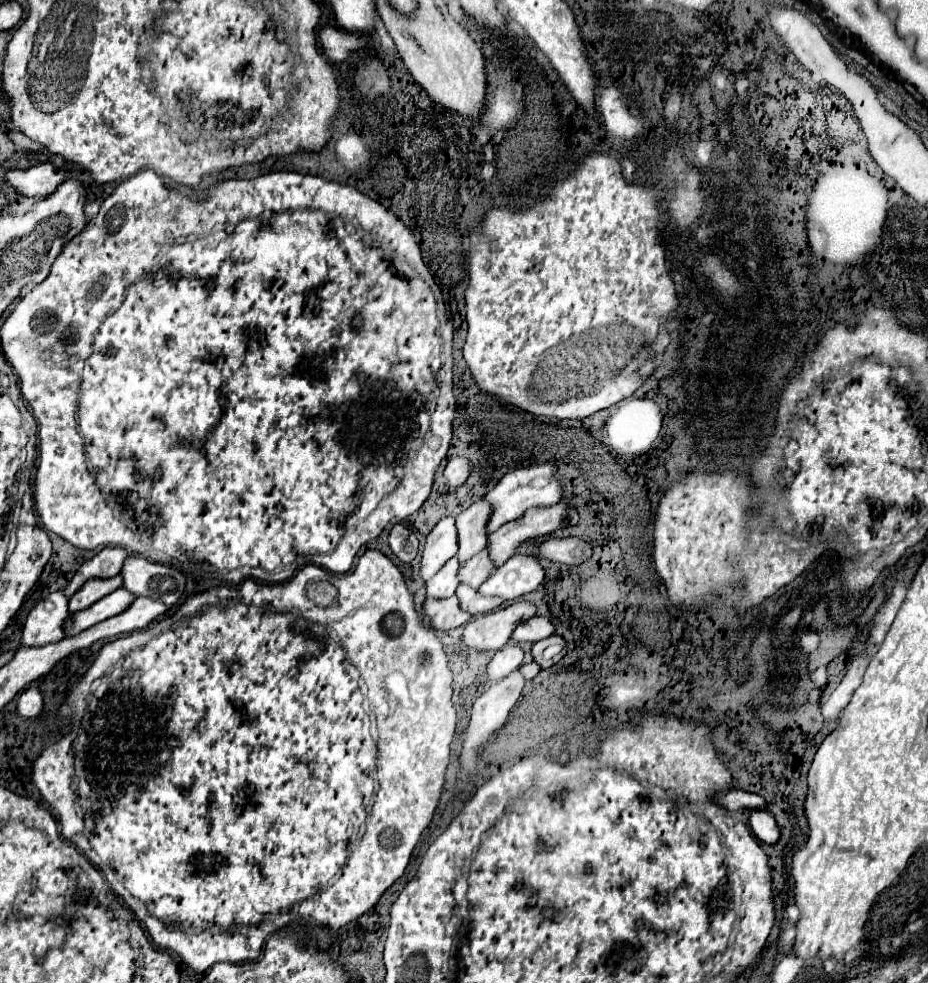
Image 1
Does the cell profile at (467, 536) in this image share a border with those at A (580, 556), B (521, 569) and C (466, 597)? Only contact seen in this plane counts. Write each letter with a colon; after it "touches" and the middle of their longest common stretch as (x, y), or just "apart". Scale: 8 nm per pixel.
A: apart
B: apart
C: apart

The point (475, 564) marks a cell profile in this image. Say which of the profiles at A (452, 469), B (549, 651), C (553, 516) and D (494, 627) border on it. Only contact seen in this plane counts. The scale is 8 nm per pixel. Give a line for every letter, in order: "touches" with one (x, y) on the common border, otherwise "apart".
A: apart
B: apart
C: touches (490, 557)
D: apart

